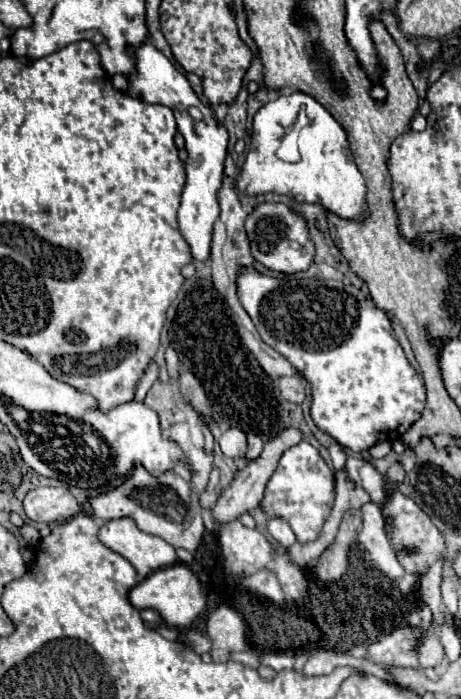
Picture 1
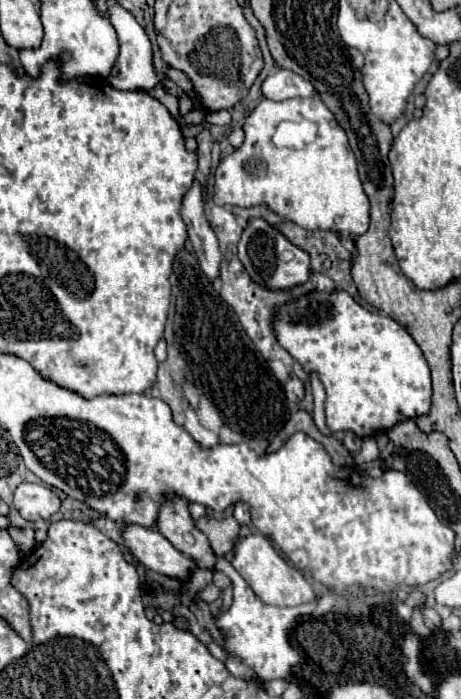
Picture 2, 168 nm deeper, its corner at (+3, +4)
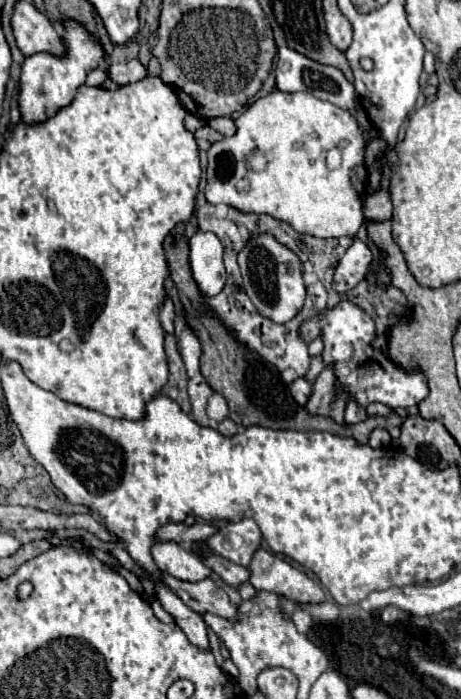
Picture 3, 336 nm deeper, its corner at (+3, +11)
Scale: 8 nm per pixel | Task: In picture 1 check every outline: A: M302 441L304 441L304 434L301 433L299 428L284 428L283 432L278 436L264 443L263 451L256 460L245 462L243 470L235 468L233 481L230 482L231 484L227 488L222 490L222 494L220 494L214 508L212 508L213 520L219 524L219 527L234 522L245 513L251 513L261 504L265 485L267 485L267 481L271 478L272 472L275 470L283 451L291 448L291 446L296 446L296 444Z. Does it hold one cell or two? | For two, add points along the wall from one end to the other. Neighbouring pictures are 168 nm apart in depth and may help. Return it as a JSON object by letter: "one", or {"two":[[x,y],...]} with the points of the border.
{"A":"one"}

